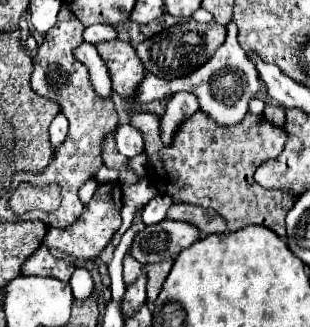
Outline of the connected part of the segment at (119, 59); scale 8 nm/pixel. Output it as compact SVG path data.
M116 39L108 43L100 43L96 49L98 49L98 55L108 65L114 91L132 105L134 93L138 91L138 85L142 83L142 77L146 75L146 69L140 57L136 55L134 47L126 41Z

